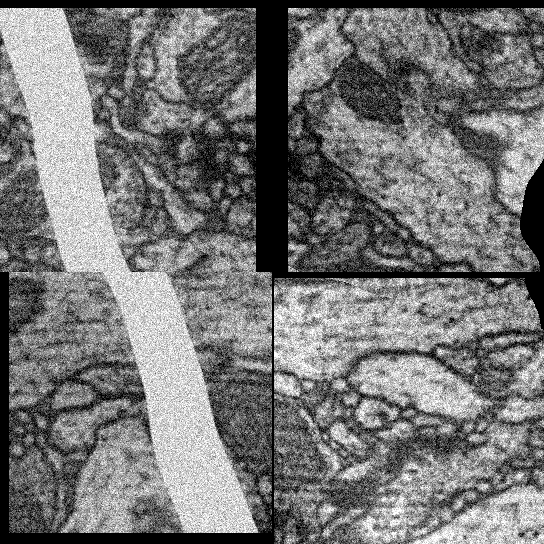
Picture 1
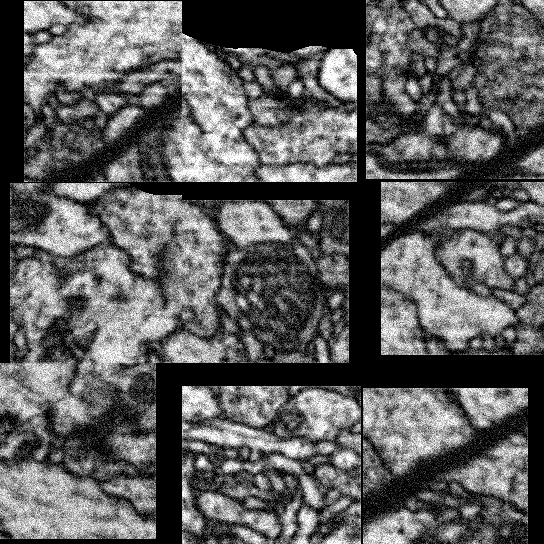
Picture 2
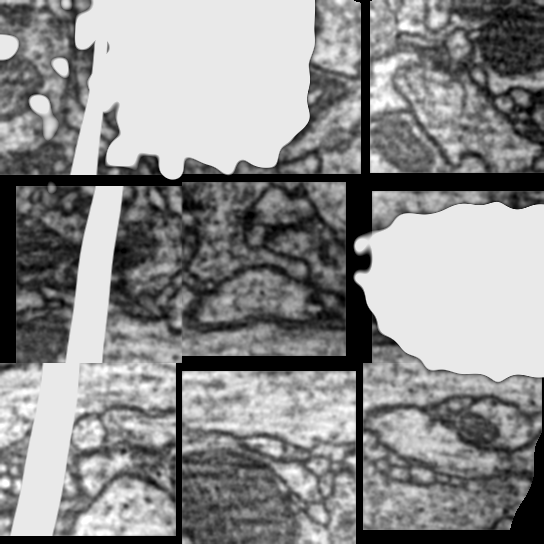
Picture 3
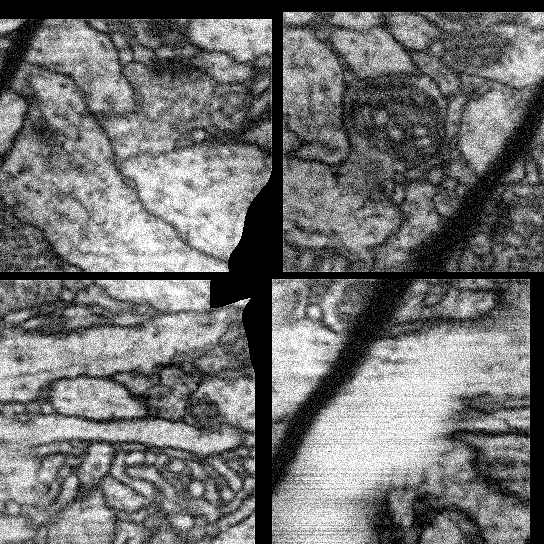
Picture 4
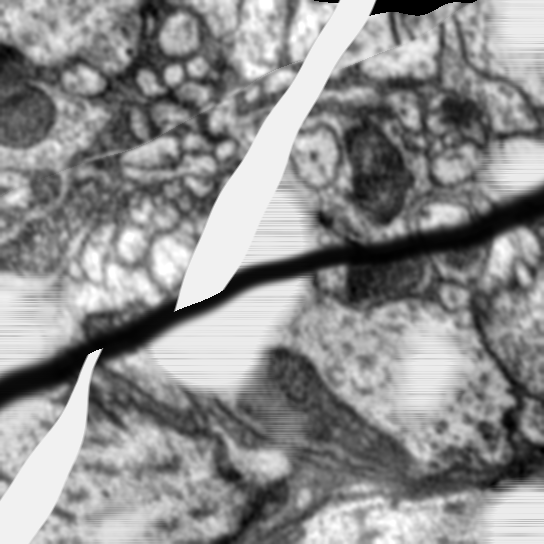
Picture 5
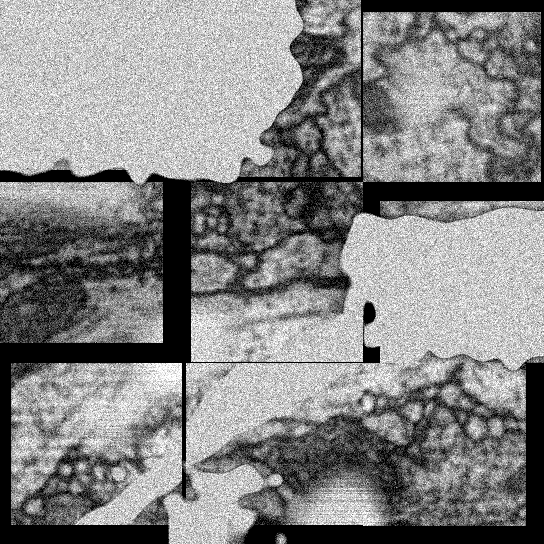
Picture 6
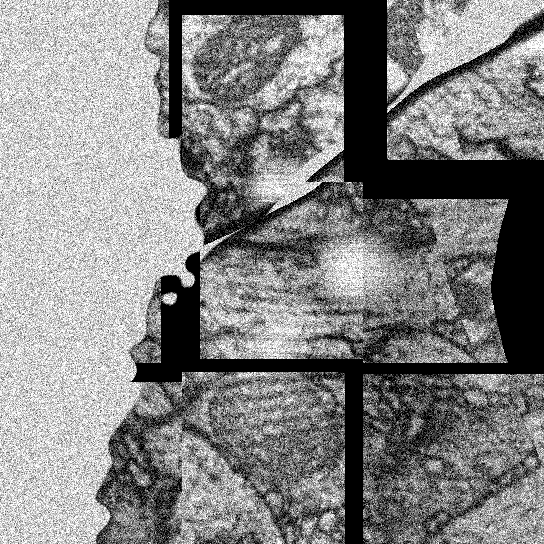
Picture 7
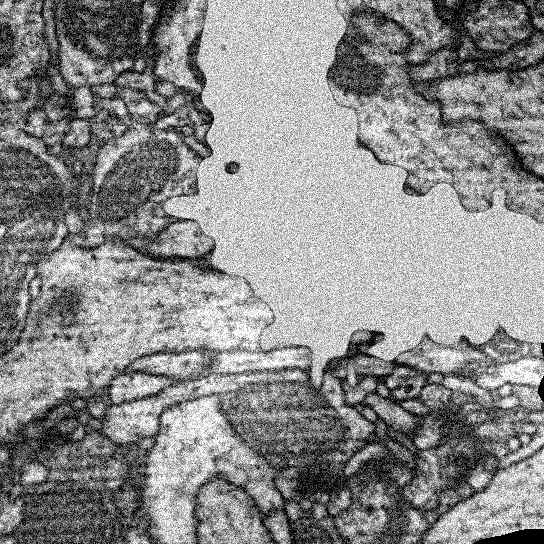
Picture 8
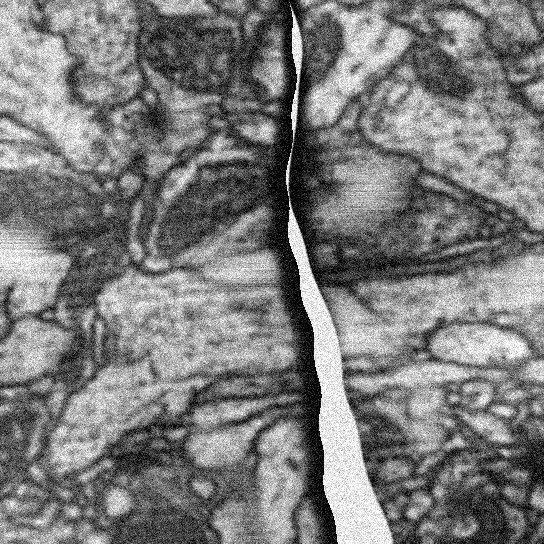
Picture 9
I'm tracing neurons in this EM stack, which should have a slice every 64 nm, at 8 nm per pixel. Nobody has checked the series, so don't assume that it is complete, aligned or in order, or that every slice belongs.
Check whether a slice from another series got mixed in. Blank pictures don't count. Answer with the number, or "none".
5

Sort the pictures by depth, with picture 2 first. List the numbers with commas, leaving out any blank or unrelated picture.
2, 4, 9, 8, 1, 7, 3, 6

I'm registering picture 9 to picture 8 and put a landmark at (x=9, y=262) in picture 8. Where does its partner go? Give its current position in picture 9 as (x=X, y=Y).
(x=71, y=299)

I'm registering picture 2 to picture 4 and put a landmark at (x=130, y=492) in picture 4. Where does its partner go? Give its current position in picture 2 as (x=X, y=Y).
(x=216, y=495)

